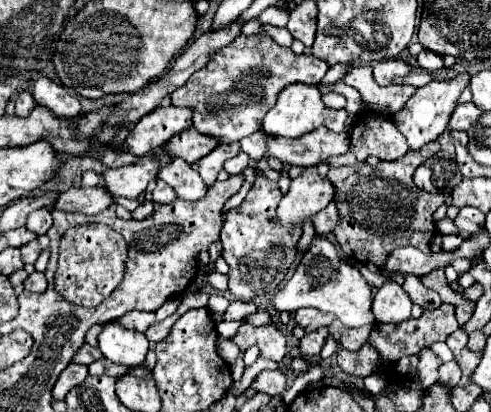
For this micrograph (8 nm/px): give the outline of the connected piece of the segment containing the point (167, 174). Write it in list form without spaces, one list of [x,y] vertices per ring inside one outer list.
[[[174,158],[172,164],[162,166],[158,178],[172,186],[176,196],[182,200],[200,200],[208,190],[202,178],[198,178],[192,166],[188,162],[182,162],[182,158]]]

